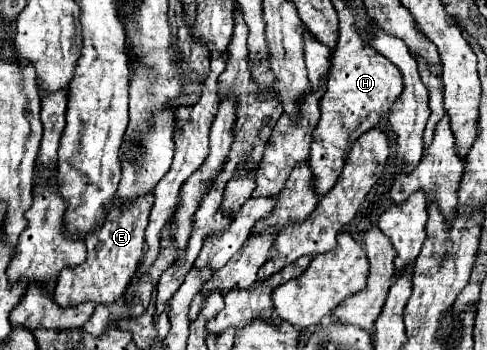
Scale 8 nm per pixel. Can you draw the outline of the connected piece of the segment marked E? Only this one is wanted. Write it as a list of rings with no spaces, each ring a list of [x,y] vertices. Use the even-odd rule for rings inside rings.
[[[153,193],[143,195],[141,199],[133,199],[133,207],[117,207],[117,201],[113,201],[113,207],[109,207],[109,219],[101,225],[101,231],[93,231],[87,243],[87,259],[77,267],[65,267],[61,271],[57,285],[55,285],[55,301],[61,307],[79,305],[83,301],[93,303],[113,303],[123,297],[125,289],[129,287],[143,255],[143,235],[149,219],[149,211],[153,205]],[[113,261],[113,263],[111,263]]]

